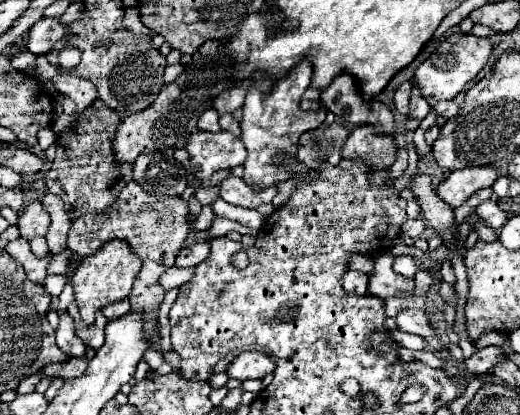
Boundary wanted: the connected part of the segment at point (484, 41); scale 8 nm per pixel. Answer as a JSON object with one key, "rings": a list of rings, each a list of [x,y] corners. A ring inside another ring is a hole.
{"rings":[[[454,33],[416,69],[414,81],[422,89],[422,97],[434,107],[438,101],[454,99],[488,63],[492,55],[492,43],[488,37],[476,37],[472,33]]]}

